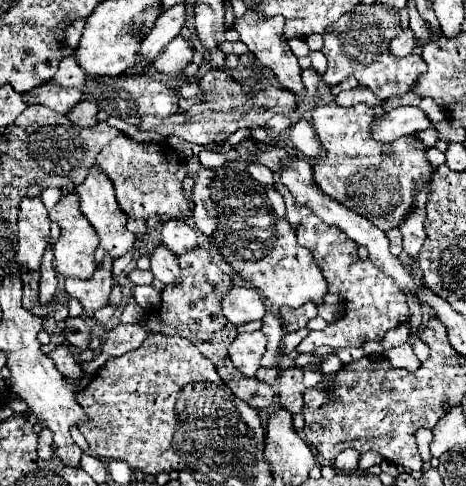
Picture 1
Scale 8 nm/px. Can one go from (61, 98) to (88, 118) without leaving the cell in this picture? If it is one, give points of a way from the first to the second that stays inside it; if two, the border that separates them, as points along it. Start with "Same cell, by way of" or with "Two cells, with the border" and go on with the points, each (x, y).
Two cells, with the border (66, 114), (72, 107), (75, 107), (76, 105), (78, 105), (80, 101), (83, 101), (84, 99)

